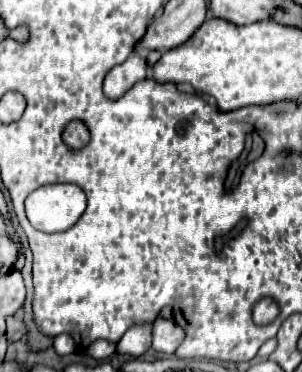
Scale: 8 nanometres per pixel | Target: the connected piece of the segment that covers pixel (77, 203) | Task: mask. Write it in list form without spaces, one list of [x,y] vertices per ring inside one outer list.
[[[50,184],[32,192],[26,216],[40,232],[68,230],[86,210],[86,194],[74,184]]]

